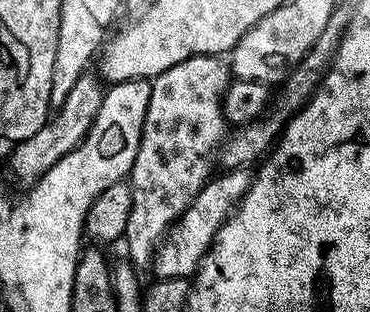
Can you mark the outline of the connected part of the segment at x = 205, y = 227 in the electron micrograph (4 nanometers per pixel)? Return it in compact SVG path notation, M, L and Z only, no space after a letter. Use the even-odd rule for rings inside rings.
M234 167L223 173L225 175L217 174L208 180L208 184L201 189L198 197L194 197L188 210L176 220L176 224L169 229L164 240L156 248L154 260L154 272L156 271L156 274L154 275L157 280L188 279L195 276L196 270L200 268L202 257L208 251L208 246L214 241L218 229L223 225L225 219L232 214L234 208L243 201L248 187L252 184L252 175L242 167Z

